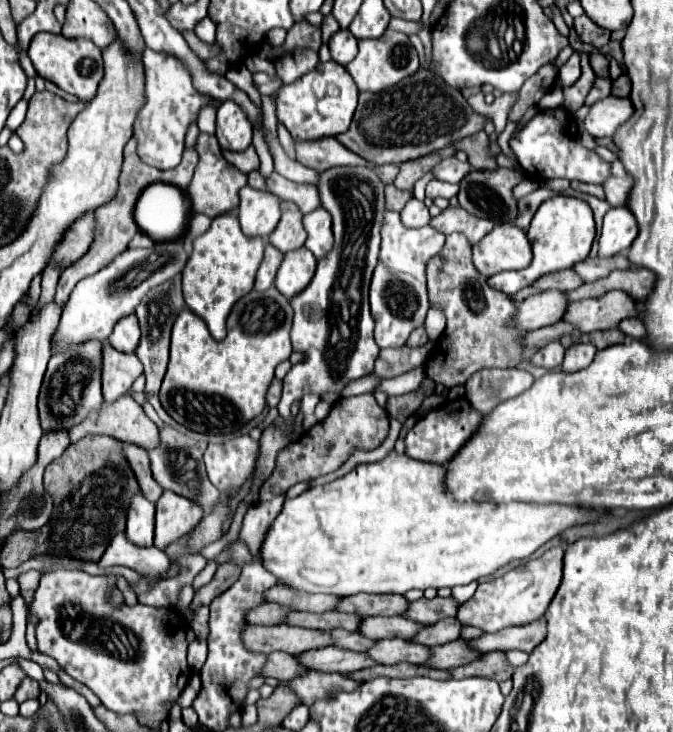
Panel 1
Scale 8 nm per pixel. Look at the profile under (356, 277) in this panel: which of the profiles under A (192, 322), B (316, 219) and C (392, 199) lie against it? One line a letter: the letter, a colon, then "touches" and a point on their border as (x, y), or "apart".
A: touches (291, 325)
B: touches (331, 229)
C: touches (385, 198)

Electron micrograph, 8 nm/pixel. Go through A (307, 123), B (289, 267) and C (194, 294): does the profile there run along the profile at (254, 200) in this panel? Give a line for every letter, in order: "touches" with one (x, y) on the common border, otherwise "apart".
A: apart
B: apart
C: touches (243, 231)

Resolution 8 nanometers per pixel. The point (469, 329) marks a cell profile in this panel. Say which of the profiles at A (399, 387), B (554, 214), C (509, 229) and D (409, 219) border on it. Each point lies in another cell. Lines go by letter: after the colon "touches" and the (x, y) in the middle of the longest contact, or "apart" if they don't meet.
A: touches (425, 369)
B: touches (498, 289)
C: touches (475, 265)
D: apart

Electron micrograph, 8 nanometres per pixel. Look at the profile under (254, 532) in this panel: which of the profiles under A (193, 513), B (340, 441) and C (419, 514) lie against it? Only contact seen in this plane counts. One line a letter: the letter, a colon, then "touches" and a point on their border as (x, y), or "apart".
A: apart
B: touches (272, 495)
C: touches (263, 534)

